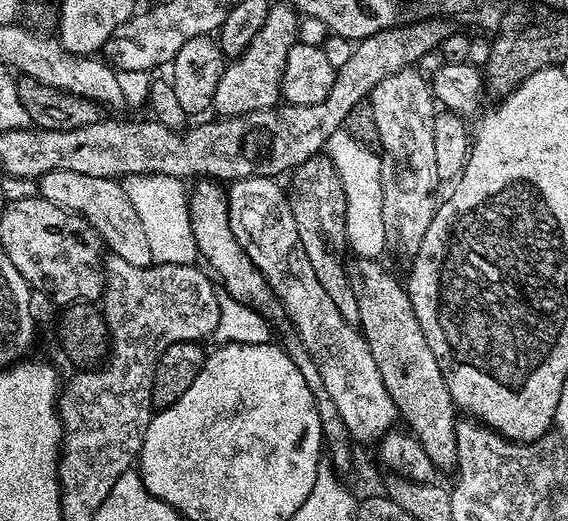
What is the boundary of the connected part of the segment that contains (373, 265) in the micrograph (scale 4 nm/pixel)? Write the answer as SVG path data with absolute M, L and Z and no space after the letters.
M359 257L346 266L346 274L352 291L357 297L360 312L359 329L363 338L369 343L369 351L373 351L373 359L381 370L381 379L385 379L385 387L399 408L399 417L405 422L406 428L425 447L429 459L433 459L436 470L454 470L458 466L457 459L457 406L449 395L449 387L443 378L441 367L429 347L429 339L425 339L425 331L421 331L421 323L417 323L417 315L413 311L413 303L409 299L402 280L398 281L385 266L371 257Z

